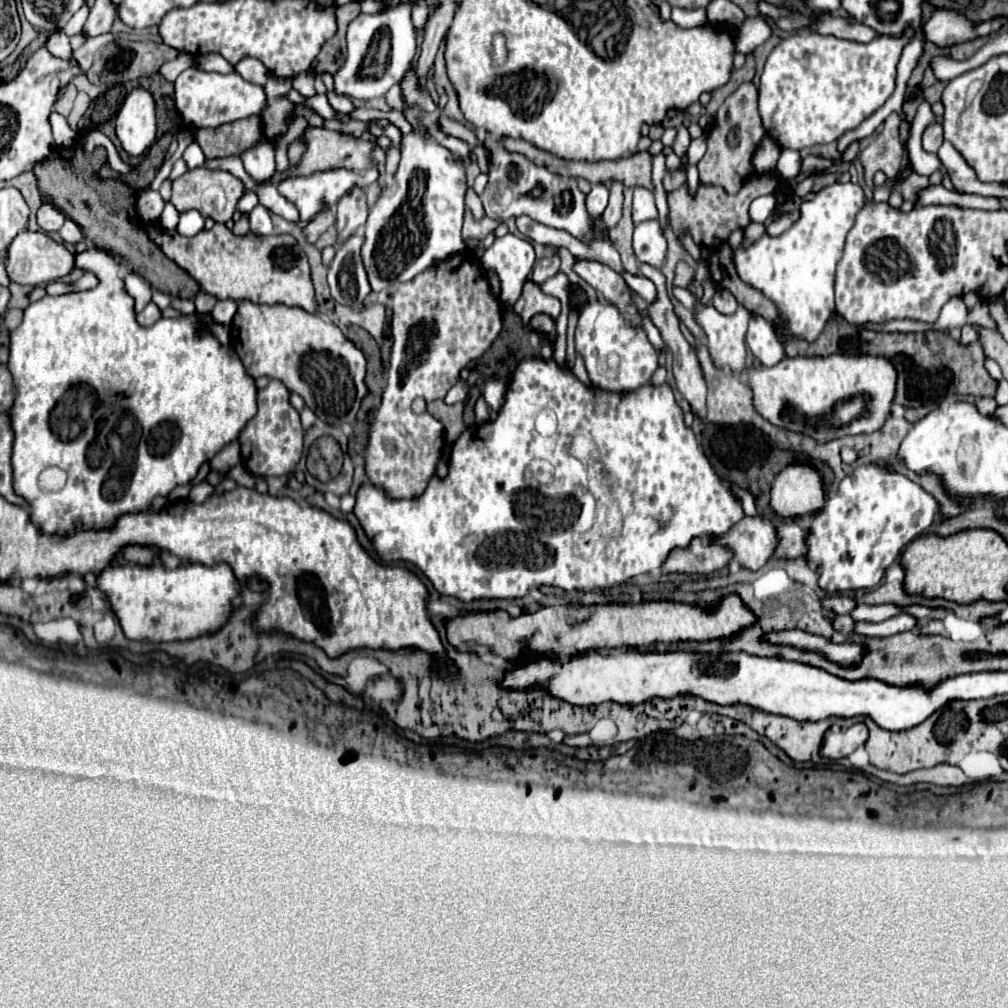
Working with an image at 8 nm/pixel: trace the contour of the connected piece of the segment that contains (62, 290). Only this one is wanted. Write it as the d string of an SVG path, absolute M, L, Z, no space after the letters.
M59 279L57 282L54 282L46 287L46 293L48 295L62 295L73 291L88 290L88 289L75 289L75 285L77 285L77 283L73 281L73 283L71 283L71 287L73 287L73 289L69 289L69 291L67 291L67 285L63 285L63 283L61 283L61 279Z

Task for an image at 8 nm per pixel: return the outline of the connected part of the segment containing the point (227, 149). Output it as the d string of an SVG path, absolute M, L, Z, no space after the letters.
M259 115L245 121L235 121L217 129L199 129L195 141L203 149L207 159L217 157L241 157L243 151L253 149L261 137L261 119Z

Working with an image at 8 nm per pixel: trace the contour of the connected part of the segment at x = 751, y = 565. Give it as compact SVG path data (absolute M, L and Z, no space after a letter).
M743 517L737 521L725 537L717 543L727 545L735 553L735 561L747 569L761 569L777 551L779 535L771 521L757 517Z

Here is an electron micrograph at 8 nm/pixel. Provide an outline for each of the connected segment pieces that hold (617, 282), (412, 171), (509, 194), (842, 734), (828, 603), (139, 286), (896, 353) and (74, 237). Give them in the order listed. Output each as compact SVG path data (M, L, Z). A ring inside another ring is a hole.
M575 259L573 271L581 279L585 279L605 301L615 303L621 309L621 313L631 321L631 325L641 325L641 315L627 293L627 283L619 273L615 273L599 261L587 259Z
M417 125L411 133L401 135L401 163L391 181L379 195L377 203L369 209L369 219L365 225L365 245L361 249L361 257L369 275L369 283L373 291L383 291L403 281L413 279L415 275L423 273L427 267L435 265L437 261L449 259L455 253L465 249L461 227L465 215L465 165L451 155L449 149L441 147L435 139L427 137L427 127Z
M491 135L485 137L485 149L489 151L489 183L481 195L481 201L487 217L505 221L509 217L527 215L547 227L563 229L583 243L589 243L593 239L609 239L607 229L603 229L601 221L589 217L585 209L585 193L581 193L575 177L565 179L557 173L551 173L547 167L535 165L519 153L509 153L503 149L499 139L493 139ZM535 185L541 191L539 197L533 195Z
M855 723L847 729L831 733L829 737L825 737L825 741L821 745L821 757L829 757L829 759L849 757L859 745L865 745L867 733L869 731L867 731L865 723Z
M829 597L829 599L823 599L821 603L823 607L831 607L837 615L849 615L857 607L857 603L849 597Z
M127 273L125 275L125 289L127 293L135 299L135 311L143 311L143 307L151 301L151 285L147 281L143 281L143 277L139 277L137 273Z
M937 331L935 335L929 333L891 333L891 351L889 357L895 363L895 369L899 373L897 379L897 397L895 403L901 403L903 407L935 407L939 405L947 393L953 395L975 395L975 397L989 397L995 395L997 389L997 381L987 373L985 369L985 353L983 347L979 343L971 343L971 345L961 345L957 343L953 349L949 349L947 341L951 337L947 335L947 331Z
M65 219L63 227L59 229L59 235L61 235L63 241L67 241L67 243L77 243L77 241L83 239L83 233L81 233L79 225L75 225L75 221L71 221L71 219Z

